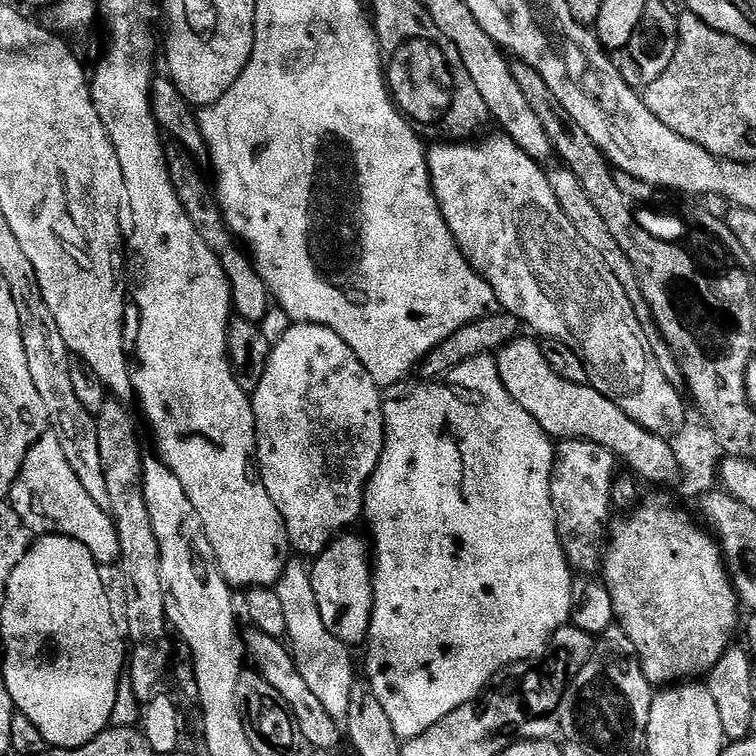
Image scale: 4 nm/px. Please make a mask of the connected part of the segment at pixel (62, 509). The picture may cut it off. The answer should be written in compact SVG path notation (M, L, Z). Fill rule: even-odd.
M55 434L40 436L38 442L30 446L18 478L12 484L10 500L24 504L24 524L30 531L36 532L37 537L74 538L86 546L101 566L115 565L120 560L118 534L112 525L111 515L100 508L94 498L87 496L82 482L78 482L78 476L70 470L70 462L66 462L66 454L62 451L62 442Z

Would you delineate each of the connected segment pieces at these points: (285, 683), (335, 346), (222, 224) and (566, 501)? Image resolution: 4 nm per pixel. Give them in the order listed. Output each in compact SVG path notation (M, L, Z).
M249 627L247 631L243 633L247 655L250 657L251 663L253 660L260 667L261 674L268 679L266 681L267 687L278 690L278 694L282 697L284 703L287 704L299 739L303 743L305 740L310 747L317 748L320 752L328 752L331 748L338 747L340 740L342 744L342 728L341 725L340 728L336 725L339 724L337 717L331 716L326 710L326 706L322 706L322 702L318 702L314 690L310 690L310 685L306 682L306 678L302 678L302 674L297 670L291 651L275 636L262 634L254 627Z
M293 323L280 336L280 341L272 344L272 353L268 355L266 362L266 374L262 374L262 382L258 382L255 392L251 393L250 399L254 418L256 419L256 463L260 470L260 480L266 486L274 506L278 506L278 514L282 514L284 529L288 535L288 543L293 549L296 548L301 557L315 558L321 552L325 552L328 545L341 535L352 523L358 521L364 515L364 489L368 486L368 480L374 474L374 470L380 461L380 455L384 449L384 405L385 401L380 400L381 385L374 382L372 375L362 366L360 359L326 326L317 324Z
M184 154L181 157L181 160L173 159L168 165L168 172L172 175L178 198L186 214L190 214L190 222L194 222L194 230L198 230L202 242L206 242L206 246L214 250L222 270L228 275L233 313L241 320L249 320L251 324L260 324L268 316L268 304L270 308L270 293L266 282L256 271L251 255L237 243L227 222L224 221L213 185L209 181L208 184L204 181L204 176L200 173L199 166L192 161L195 159L191 155Z
M561 440L555 445L556 461L552 467L550 494L552 509L556 519L556 532L560 535L560 545L564 557L568 559L568 567L580 574L592 574L601 567L606 547L606 533L610 528L608 515L613 515L611 498L612 482L618 475L618 457L615 452L606 450L601 444L589 440Z

